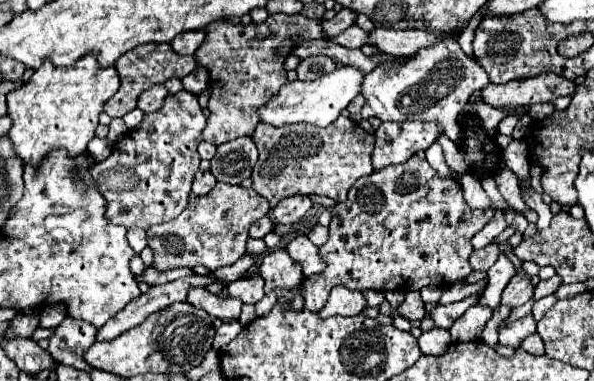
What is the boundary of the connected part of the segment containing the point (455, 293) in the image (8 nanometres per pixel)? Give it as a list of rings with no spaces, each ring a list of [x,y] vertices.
[[[482,279],[482,281],[476,281],[476,283],[456,283],[456,285],[452,285],[452,287],[446,287],[444,291],[442,291],[442,297],[440,297],[440,303],[442,305],[448,305],[448,303],[454,303],[454,301],[460,301],[460,299],[464,299],[464,297],[468,297],[468,295],[474,295],[474,293],[482,293],[482,289],[486,287],[486,279]]]

